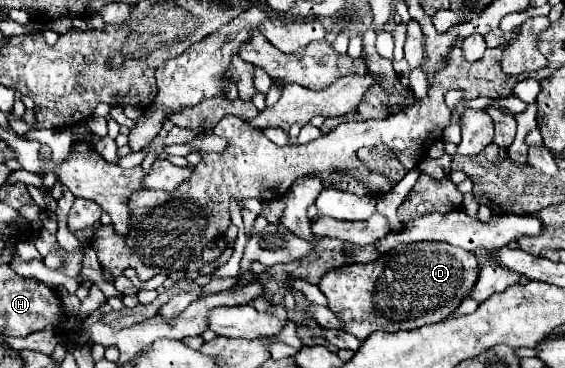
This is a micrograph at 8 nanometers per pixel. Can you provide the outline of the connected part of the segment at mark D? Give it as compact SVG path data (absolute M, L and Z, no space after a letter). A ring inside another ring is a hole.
M416 242L416 244L400 244L394 250L380 256L376 262L368 264L350 264L336 268L322 276L318 288L328 298L328 308L344 322L346 332L354 334L358 340L364 340L368 334L376 330L414 330L426 324L436 324L448 318L464 296L470 292L478 278L478 262L476 256L464 248L450 246L446 242Z

